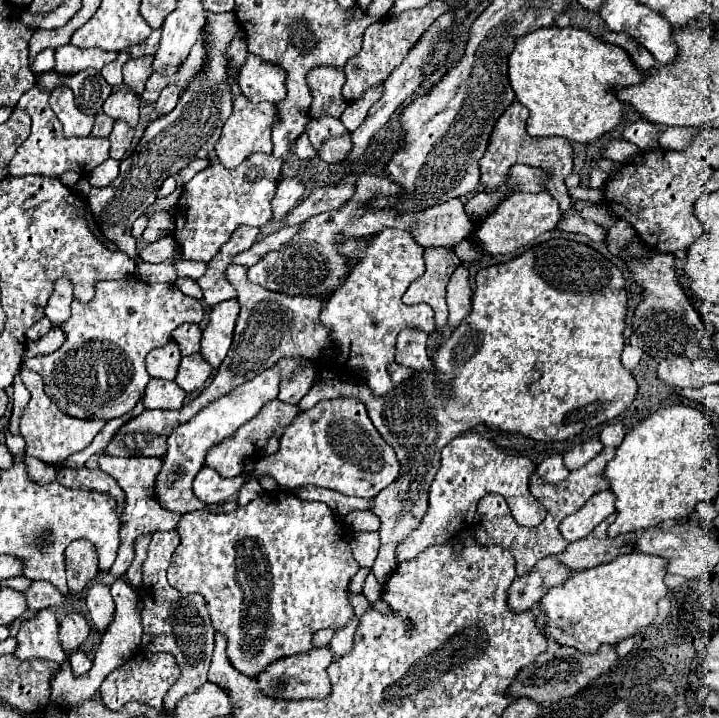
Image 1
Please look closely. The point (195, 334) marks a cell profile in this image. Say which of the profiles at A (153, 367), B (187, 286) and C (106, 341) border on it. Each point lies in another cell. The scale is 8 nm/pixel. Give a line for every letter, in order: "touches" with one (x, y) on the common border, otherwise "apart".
A: touches (177, 347)
B: apart
C: touches (180, 325)

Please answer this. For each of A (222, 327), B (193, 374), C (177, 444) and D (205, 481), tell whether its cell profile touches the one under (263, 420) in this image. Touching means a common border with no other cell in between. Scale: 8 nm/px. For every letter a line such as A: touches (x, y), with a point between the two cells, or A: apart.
A: apart
B: apart
C: touches (236, 429)
D: touches (219, 473)

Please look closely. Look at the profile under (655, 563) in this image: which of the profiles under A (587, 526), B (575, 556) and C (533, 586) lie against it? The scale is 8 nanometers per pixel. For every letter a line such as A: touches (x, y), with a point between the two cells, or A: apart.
A: apart
B: touches (603, 563)
C: touches (550, 590)

